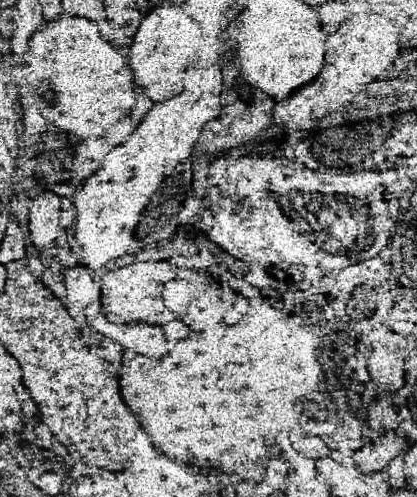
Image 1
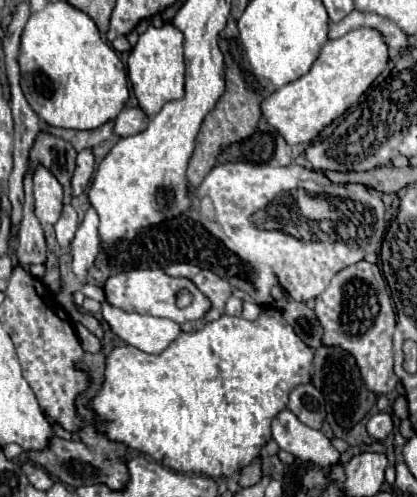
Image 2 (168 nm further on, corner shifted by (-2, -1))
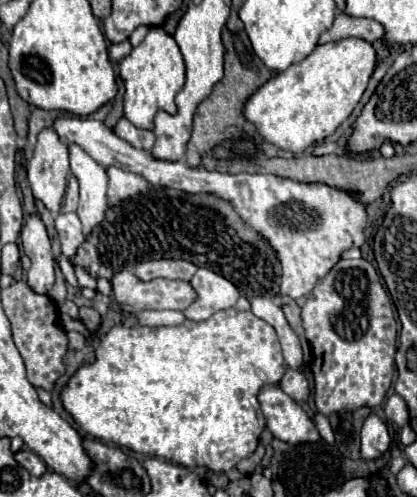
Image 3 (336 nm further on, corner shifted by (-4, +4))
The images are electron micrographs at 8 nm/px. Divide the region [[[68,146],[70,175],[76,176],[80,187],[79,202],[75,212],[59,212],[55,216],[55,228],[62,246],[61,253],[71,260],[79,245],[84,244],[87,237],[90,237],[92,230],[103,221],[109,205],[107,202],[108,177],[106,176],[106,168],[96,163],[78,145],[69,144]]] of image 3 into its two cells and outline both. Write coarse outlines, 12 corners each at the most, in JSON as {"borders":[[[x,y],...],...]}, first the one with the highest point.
{"borders":[[[69,144],[70,175],[85,237],[103,221],[106,168]],[[59,212],[55,228],[61,253],[71,260],[87,239],[78,214]]]}

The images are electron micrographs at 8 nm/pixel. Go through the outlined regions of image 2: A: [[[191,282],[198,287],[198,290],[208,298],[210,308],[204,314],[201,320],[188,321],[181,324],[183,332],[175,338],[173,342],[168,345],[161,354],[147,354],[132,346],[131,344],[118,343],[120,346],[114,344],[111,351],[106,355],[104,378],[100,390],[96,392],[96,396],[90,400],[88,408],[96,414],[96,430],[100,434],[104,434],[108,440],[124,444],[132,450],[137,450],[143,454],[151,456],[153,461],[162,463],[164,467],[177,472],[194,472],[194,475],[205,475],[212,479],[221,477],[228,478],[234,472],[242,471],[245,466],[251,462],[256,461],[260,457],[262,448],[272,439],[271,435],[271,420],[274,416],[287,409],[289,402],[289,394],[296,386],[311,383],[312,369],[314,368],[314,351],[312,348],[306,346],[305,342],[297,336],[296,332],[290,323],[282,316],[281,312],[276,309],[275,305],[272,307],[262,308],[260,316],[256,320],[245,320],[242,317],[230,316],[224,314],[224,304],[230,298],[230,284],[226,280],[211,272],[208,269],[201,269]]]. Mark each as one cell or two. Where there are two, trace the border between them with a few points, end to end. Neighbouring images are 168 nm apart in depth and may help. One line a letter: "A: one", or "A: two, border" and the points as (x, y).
A: two, border (224, 314), (212, 321), (208, 321), (199, 328), (189, 332), (183, 331)

